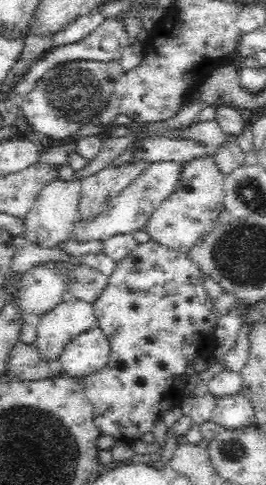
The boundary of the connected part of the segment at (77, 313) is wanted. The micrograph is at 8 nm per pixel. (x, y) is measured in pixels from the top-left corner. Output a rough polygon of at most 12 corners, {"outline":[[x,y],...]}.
{"outline":[[69,296],[44,312],[36,347],[50,360],[99,324],[93,303]]}

